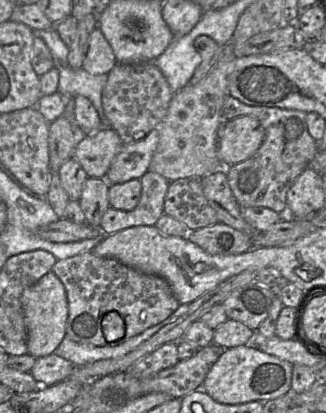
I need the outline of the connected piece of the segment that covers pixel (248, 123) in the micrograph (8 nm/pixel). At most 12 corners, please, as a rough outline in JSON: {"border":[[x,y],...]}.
{"border":[[251,116],[222,124],[217,155],[225,167],[250,158],[265,130]]}

